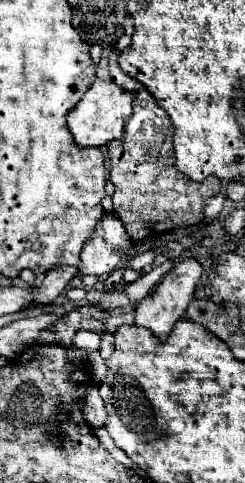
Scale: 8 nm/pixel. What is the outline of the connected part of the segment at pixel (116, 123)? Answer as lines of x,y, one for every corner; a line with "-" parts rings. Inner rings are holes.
105,48
103,62
99,64
99,70
97,70
97,80
87,90
81,104
75,110
71,110
71,114
67,116
67,124
73,134
73,140
81,148
103,148
111,140
123,138
125,120
131,116
131,104
133,104
131,94
127,94
127,90
115,86
115,82
111,82
111,78
105,74
105,60
109,54
111,54
111,48

